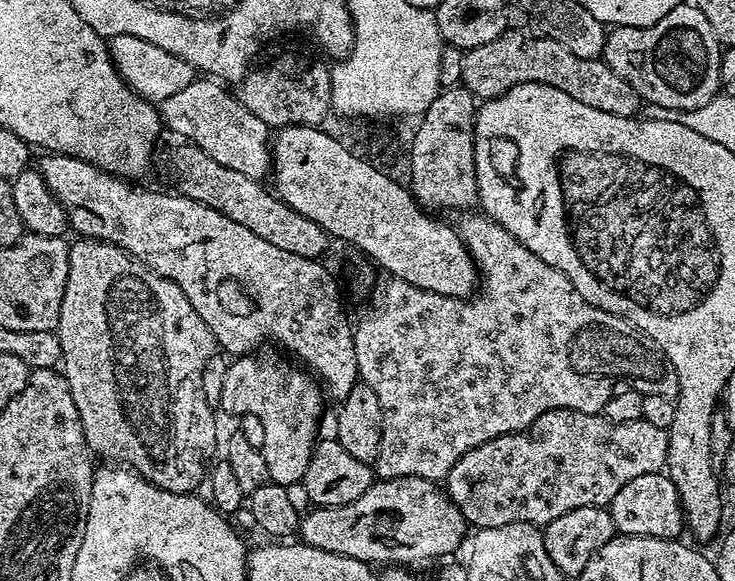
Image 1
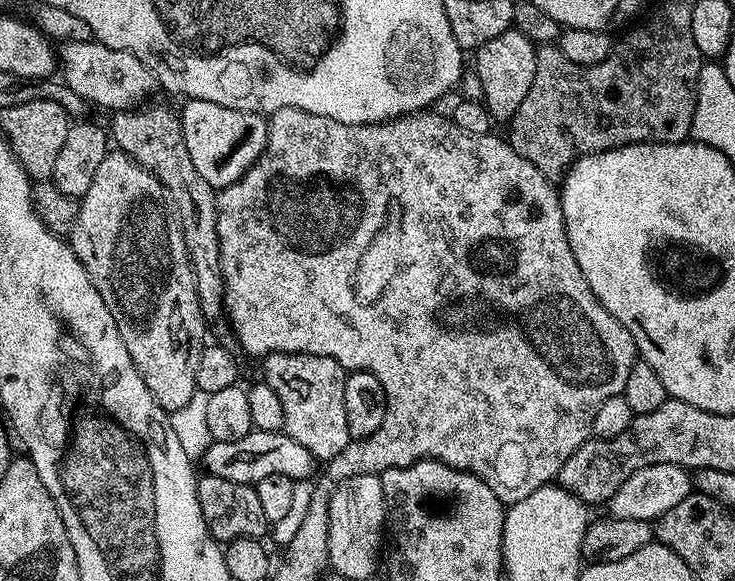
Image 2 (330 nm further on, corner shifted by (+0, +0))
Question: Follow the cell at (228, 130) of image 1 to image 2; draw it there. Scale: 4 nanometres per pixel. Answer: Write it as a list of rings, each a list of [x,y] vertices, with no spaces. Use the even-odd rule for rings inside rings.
[[[72,38],[61,43],[58,48],[58,68],[62,73],[62,83],[74,90],[74,94],[78,94],[85,105],[96,103],[100,108],[112,108],[113,113],[125,112],[127,108],[145,103],[154,89],[152,71],[134,58],[134,54],[126,50],[110,50],[110,46],[101,44],[95,38]]]

